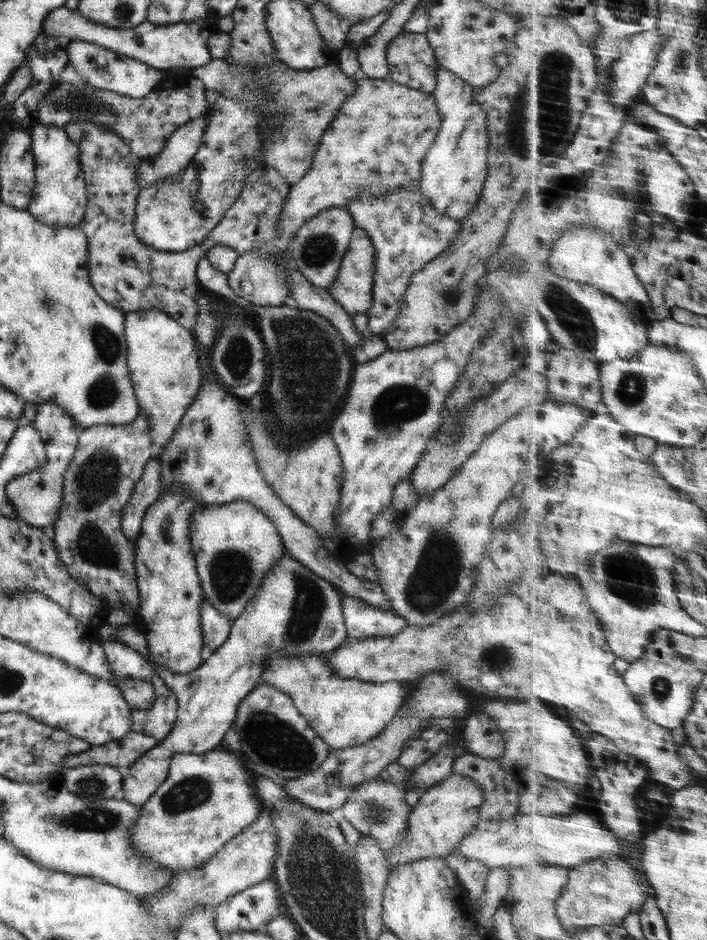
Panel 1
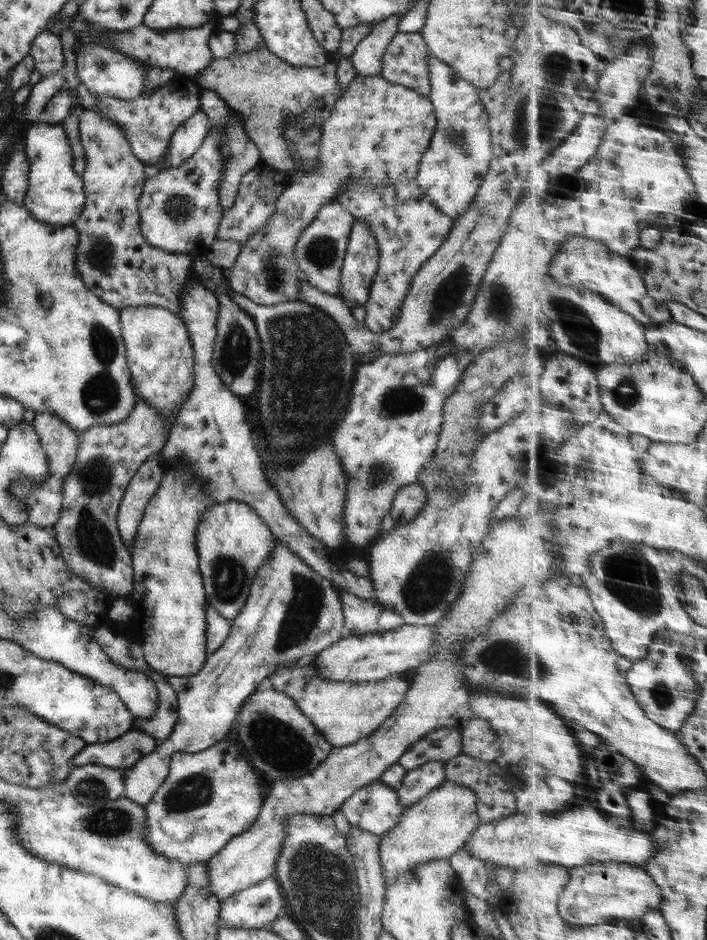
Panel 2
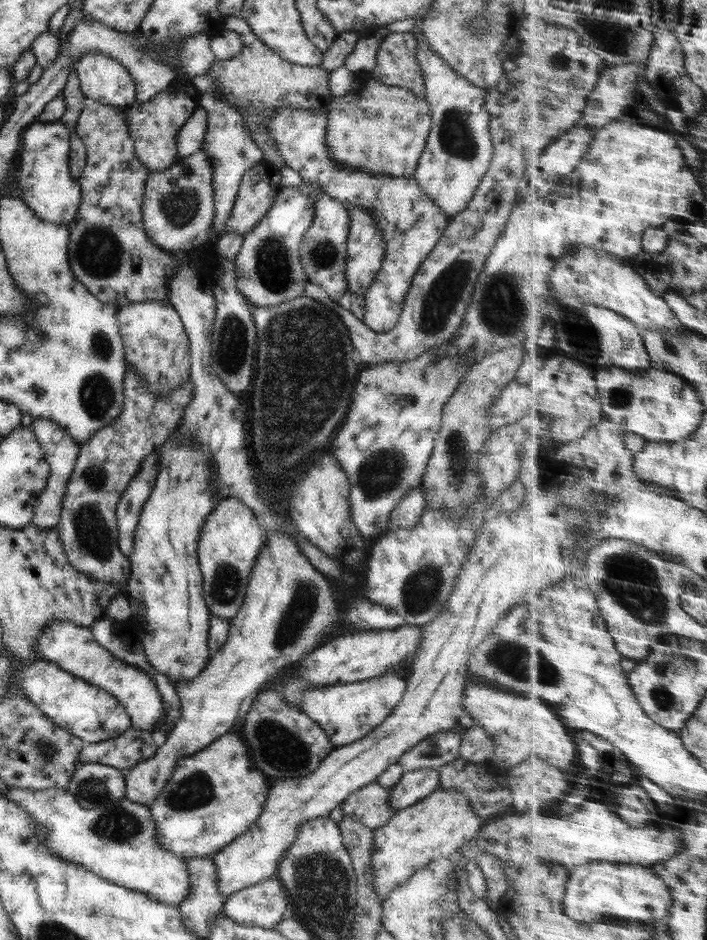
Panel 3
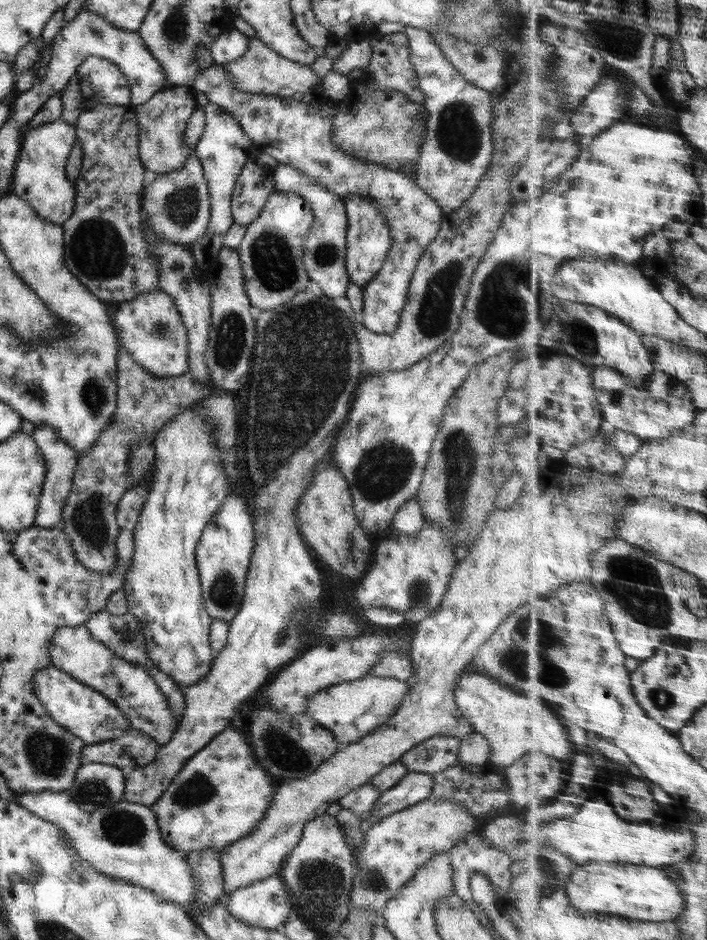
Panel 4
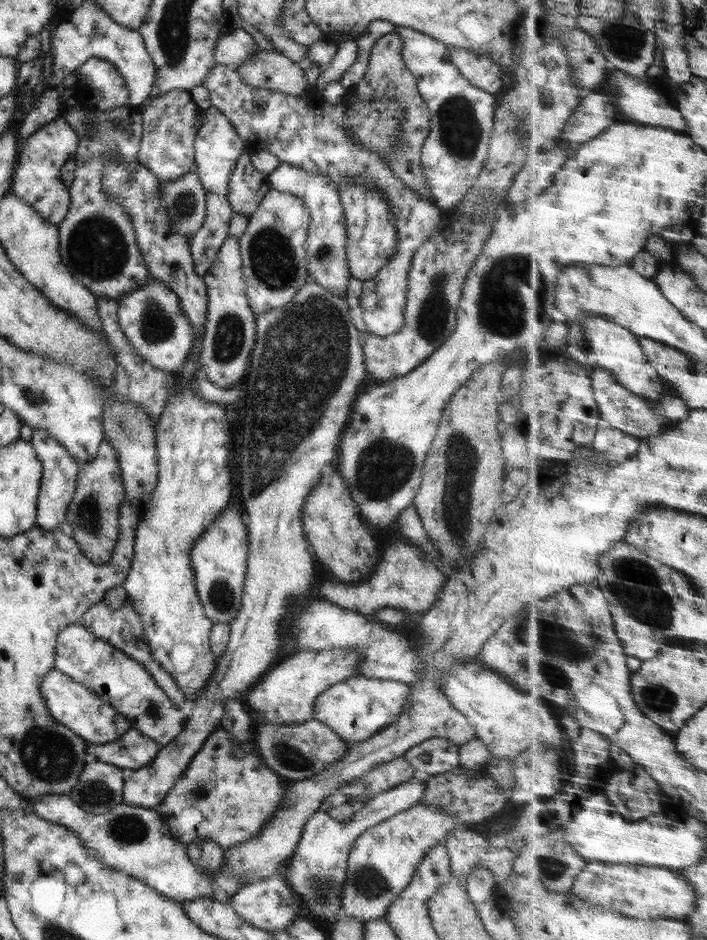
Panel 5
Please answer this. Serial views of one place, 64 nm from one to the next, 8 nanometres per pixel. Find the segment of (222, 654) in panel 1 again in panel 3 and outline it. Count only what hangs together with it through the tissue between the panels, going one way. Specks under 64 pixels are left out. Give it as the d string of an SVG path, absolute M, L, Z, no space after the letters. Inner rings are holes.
M262 526L265 533L265 543L257 553L251 567L251 576L246 584L245 596L235 616L228 619L227 638L220 650L210 655L206 667L191 680L176 680L173 682L180 700L178 718L173 722L171 730L166 734L165 741L155 749L153 756L142 760L123 771L124 797L133 803L145 806L151 805L153 799L159 795L165 782L171 777L175 762L182 756L189 756L212 740L219 738L225 732L235 729L241 712L249 699L255 696L259 686L268 679L281 676L306 653L322 645L331 637L341 634L343 615L339 615L339 608L333 599L326 578L313 568L312 564L301 554L294 538L285 529L268 529Z

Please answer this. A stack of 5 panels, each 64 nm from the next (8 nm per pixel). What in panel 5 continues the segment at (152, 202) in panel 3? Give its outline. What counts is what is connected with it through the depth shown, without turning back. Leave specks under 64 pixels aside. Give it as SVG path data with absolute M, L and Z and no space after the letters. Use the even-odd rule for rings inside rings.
M194 164L181 178L175 180L158 181L159 192L158 197L161 199L162 207L166 210L167 216L172 226L172 231L184 236L188 240L190 236L201 226L205 216L205 193L198 176Z

